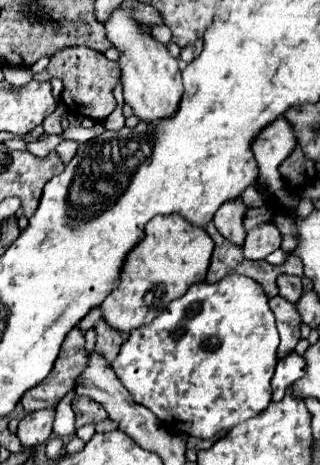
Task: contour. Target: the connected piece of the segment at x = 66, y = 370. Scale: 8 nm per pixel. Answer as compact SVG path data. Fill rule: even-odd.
M74 327L68 333L68 339L64 339L60 349L60 359L56 359L56 367L52 369L52 375L40 383L40 387L34 387L24 395L22 405L26 411L40 411L54 407L68 391L74 389L76 379L86 367L86 353L84 353L84 333Z

